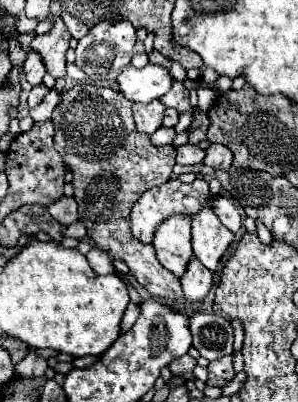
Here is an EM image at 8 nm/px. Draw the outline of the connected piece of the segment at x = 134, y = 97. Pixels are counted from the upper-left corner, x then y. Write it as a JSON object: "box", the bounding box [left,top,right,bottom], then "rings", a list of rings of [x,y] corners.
{"box":[118,63,172,103],"rings":[[[148,63],[142,69],[126,67],[118,75],[120,91],[126,95],[126,99],[134,103],[150,103],[154,99],[160,99],[166,95],[172,87],[172,75],[166,67]]]}

